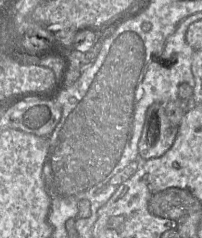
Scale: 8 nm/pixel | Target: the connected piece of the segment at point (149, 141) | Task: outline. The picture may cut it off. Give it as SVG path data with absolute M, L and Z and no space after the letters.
M156 102L147 110L138 144L139 159L142 161L163 156L176 139L178 126L172 125L168 119L165 104Z

